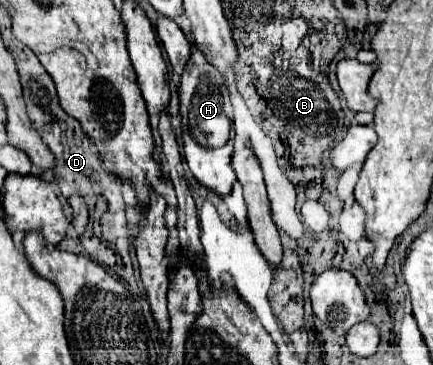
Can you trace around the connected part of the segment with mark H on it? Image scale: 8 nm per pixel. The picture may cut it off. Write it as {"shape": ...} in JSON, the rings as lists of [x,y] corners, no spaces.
{"shape":[[[192,49],[192,59],[182,73],[180,85],[180,113],[182,113],[182,141],[184,141],[184,157],[194,175],[194,179],[210,189],[212,193],[226,197],[232,193],[236,183],[236,173],[232,169],[232,153],[234,153],[234,127],[232,127],[232,105],[228,89],[222,89],[222,75],[198,49]]]}

